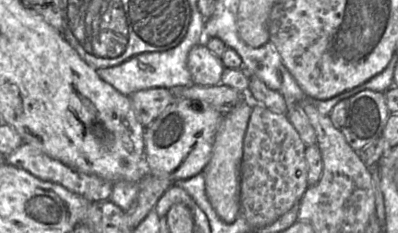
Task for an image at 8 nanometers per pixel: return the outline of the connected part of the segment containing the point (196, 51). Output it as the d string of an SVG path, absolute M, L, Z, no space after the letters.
M204 42L190 50L187 66L194 84L201 86L221 84L221 77L225 67L221 58L213 54Z

